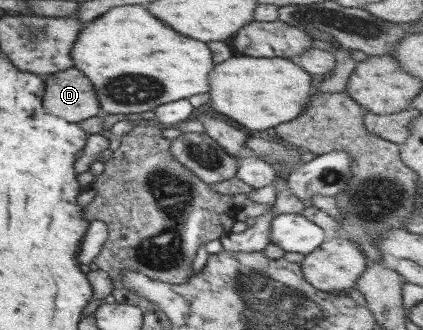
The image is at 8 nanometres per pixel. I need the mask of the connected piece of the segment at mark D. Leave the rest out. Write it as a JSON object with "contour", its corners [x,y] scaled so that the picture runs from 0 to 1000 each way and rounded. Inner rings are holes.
{"contour":[[[161,206],[151,215],[104,227],[102,327],[106,339],[154,364],[184,373],[234,339],[220,255],[196,230],[191,212]]]}

